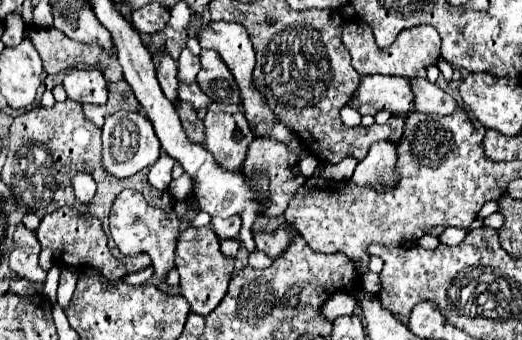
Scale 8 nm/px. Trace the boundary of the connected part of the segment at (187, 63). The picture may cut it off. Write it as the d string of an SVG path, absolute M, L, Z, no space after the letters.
M185 48L185 50L181 52L177 64L179 64L179 76L177 76L179 82L181 82L181 84L193 84L197 72L199 72L199 68L201 68L199 56L193 56L193 54Z

